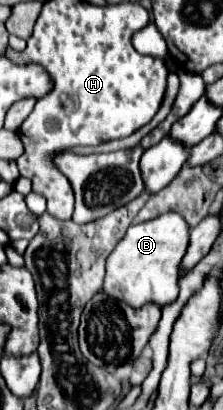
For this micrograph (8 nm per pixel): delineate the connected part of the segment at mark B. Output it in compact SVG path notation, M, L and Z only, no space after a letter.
M167 213L153 221L131 225L113 253L107 257L107 273L103 293L123 301L131 307L155 303L159 307L171 305L177 299L177 267L189 243L189 227L179 213Z

